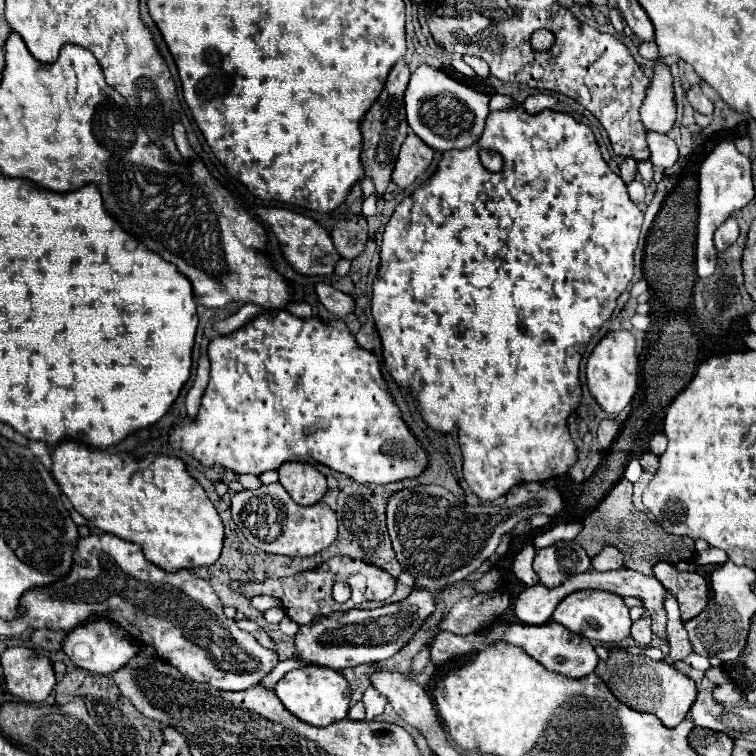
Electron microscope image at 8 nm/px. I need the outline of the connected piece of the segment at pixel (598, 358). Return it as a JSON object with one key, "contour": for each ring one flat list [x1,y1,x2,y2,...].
{"contour":[[625,330,607,334,591,352,585,366,585,376,587,376,587,388,591,396,595,398,595,402,601,406,601,410,609,416,617,416,631,402,639,384,633,334]]}

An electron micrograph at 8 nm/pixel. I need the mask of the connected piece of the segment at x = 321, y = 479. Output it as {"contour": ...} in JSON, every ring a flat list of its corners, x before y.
{"contour":[[285,462,279,468,279,482,303,506,319,502,327,490,325,476,305,462]]}

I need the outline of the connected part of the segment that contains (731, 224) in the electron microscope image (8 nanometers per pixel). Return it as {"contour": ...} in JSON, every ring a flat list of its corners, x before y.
{"contour":[[729,216,715,232,715,248,717,248,717,252,723,252,725,248,729,248,737,238,739,238,739,224,737,224,735,216]]}

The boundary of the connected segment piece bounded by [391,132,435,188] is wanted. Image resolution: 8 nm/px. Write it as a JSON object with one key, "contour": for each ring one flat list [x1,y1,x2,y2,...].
{"contour":[[413,132,407,134,391,180,401,188,411,186,415,182,415,178,429,168,433,154,435,152,431,148,427,148,427,144,423,144,423,140,419,140]]}

